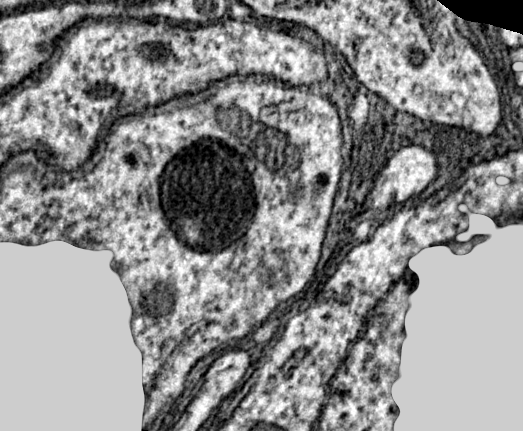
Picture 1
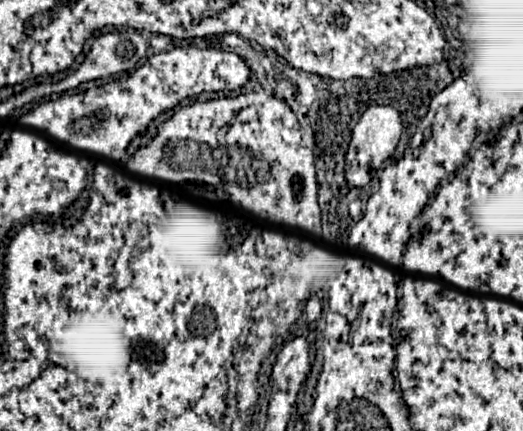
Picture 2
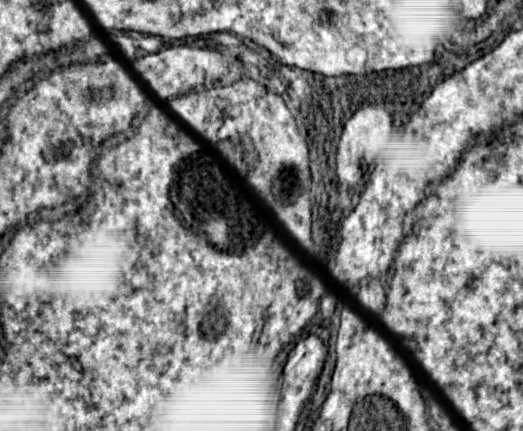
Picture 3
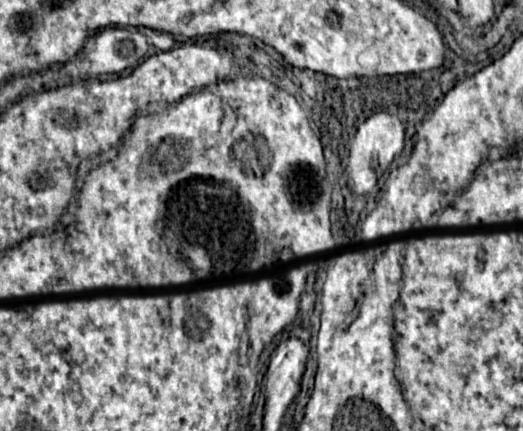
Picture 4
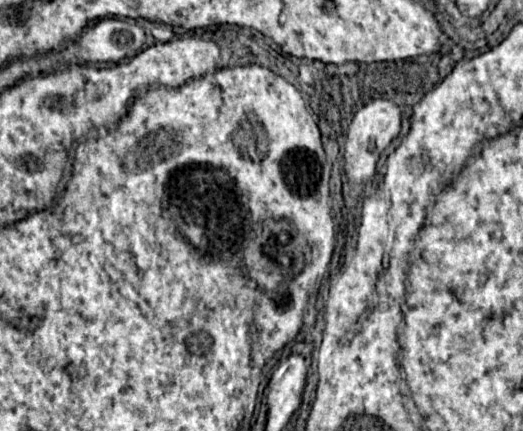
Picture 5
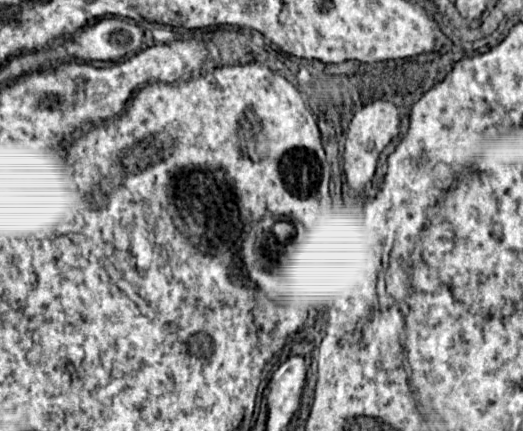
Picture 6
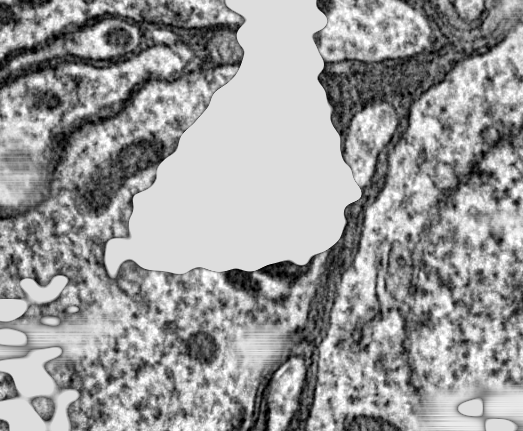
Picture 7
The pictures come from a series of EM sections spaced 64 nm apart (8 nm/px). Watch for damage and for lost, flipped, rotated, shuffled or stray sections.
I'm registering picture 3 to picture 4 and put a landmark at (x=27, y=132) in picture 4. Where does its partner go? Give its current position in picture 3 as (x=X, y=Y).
(x=39, y=105)

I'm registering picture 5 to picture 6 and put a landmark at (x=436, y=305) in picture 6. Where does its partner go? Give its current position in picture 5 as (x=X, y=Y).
(x=436, y=305)

